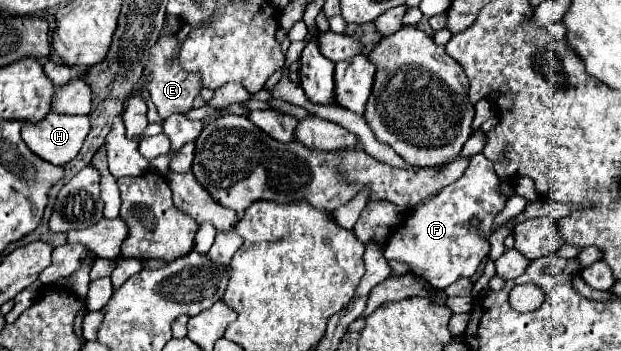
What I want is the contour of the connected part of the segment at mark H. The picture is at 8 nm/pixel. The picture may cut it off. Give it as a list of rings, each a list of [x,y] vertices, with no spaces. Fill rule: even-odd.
[[[51,111],[39,123],[23,123],[21,137],[25,145],[41,159],[53,165],[67,165],[71,159],[77,157],[89,131],[89,117],[59,115]]]

